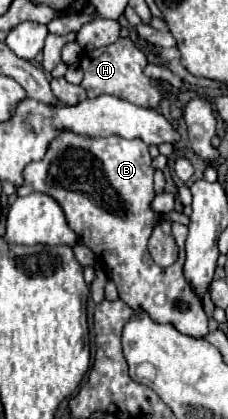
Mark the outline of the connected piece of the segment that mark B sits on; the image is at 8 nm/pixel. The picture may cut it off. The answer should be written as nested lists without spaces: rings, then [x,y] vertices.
[[[62,131],[62,135],[50,143],[44,159],[26,167],[24,185],[18,187],[16,193],[28,195],[40,191],[60,203],[78,241],[90,247],[98,257],[106,255],[100,263],[110,271],[110,279],[118,287],[124,303],[132,309],[146,311],[156,323],[170,323],[184,335],[202,337],[208,333],[208,317],[198,293],[182,273],[188,229],[184,225],[174,227],[180,247],[178,265],[162,269],[148,253],[148,239],[152,229],[160,223],[160,213],[152,209],[154,171],[148,145],[142,143],[142,139],[86,139],[84,135],[74,135],[74,131]]]

